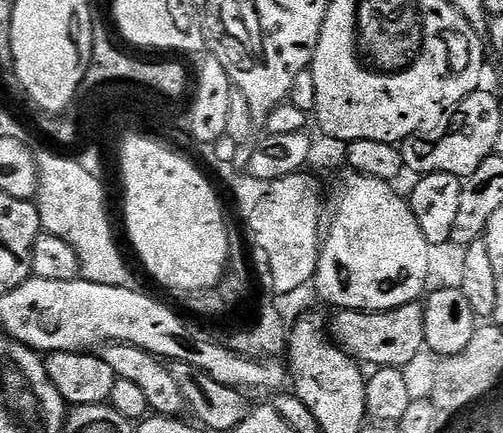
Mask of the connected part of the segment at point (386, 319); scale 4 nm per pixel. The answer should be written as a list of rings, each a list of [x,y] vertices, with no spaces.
[[[419,301],[393,310],[342,310],[334,316],[333,320],[330,320],[330,333],[336,345],[361,364],[369,362],[369,367],[372,368],[408,368],[420,353],[425,353],[426,320],[424,307]]]

